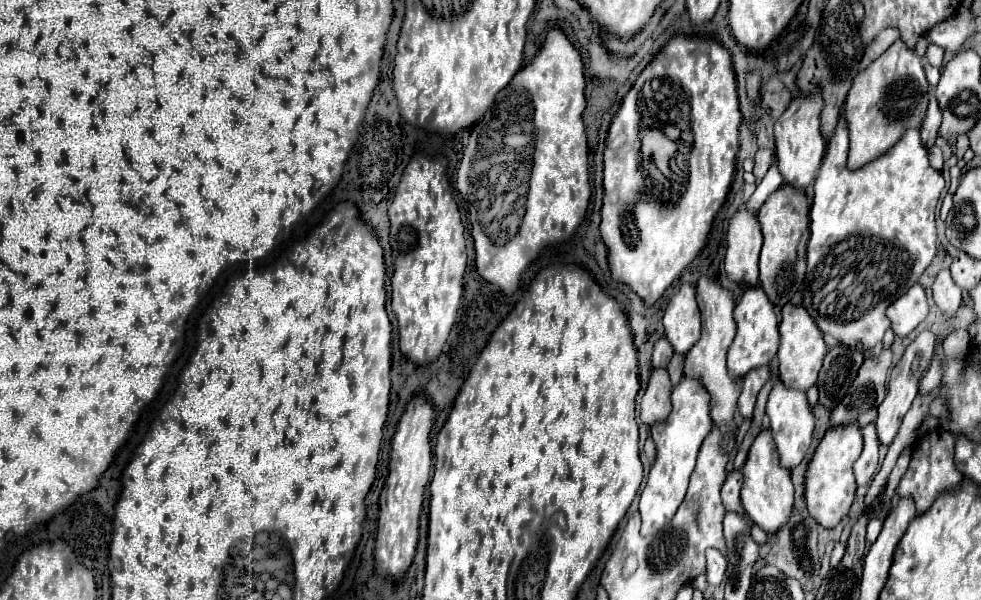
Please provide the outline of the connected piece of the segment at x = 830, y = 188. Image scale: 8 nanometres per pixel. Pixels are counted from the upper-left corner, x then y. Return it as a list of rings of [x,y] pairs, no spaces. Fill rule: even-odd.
[[[841,116],[827,142],[827,152],[813,184],[815,198],[809,214],[811,234],[807,242],[803,304],[823,334],[831,334],[847,346],[861,342],[861,348],[873,348],[883,340],[883,334],[889,328],[889,320],[885,318],[887,306],[915,286],[937,256],[935,206],[945,182],[941,172],[929,166],[927,148],[923,146],[917,128],[909,128],[893,148],[859,170],[847,168],[847,152],[849,130],[847,120]]]

